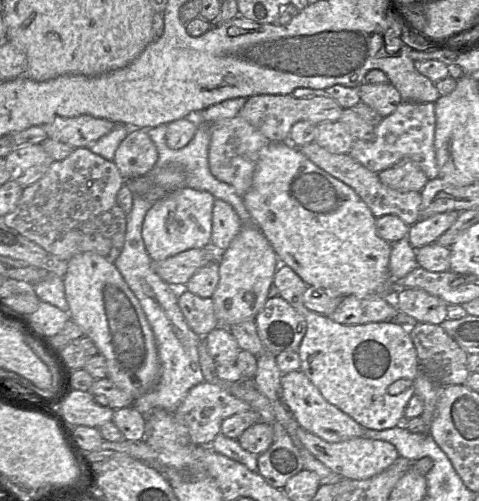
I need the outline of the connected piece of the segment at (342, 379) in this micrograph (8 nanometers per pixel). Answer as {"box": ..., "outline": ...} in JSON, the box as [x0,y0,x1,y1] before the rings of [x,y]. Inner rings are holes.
{"box":[273,265,420,430],"outline":[[[279,265],[277,268],[273,285],[277,287],[279,296],[306,320],[306,333],[298,347],[299,370],[316,386],[323,398],[363,428],[386,430],[403,424],[405,408],[415,394],[414,381],[420,373],[416,348],[409,329],[396,321],[344,325],[331,320],[328,316],[308,310],[303,303],[303,294],[308,285],[286,265]]]}

